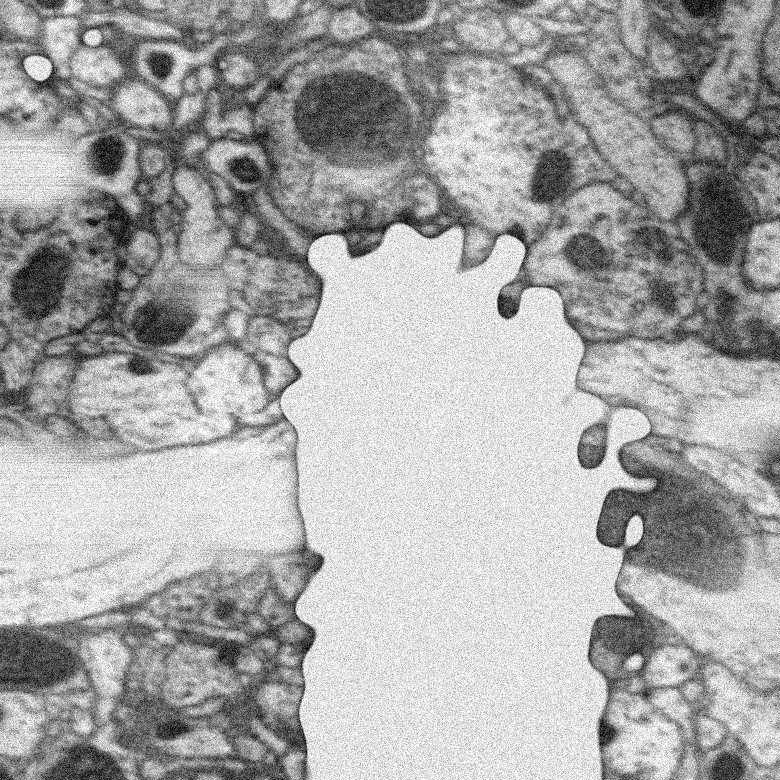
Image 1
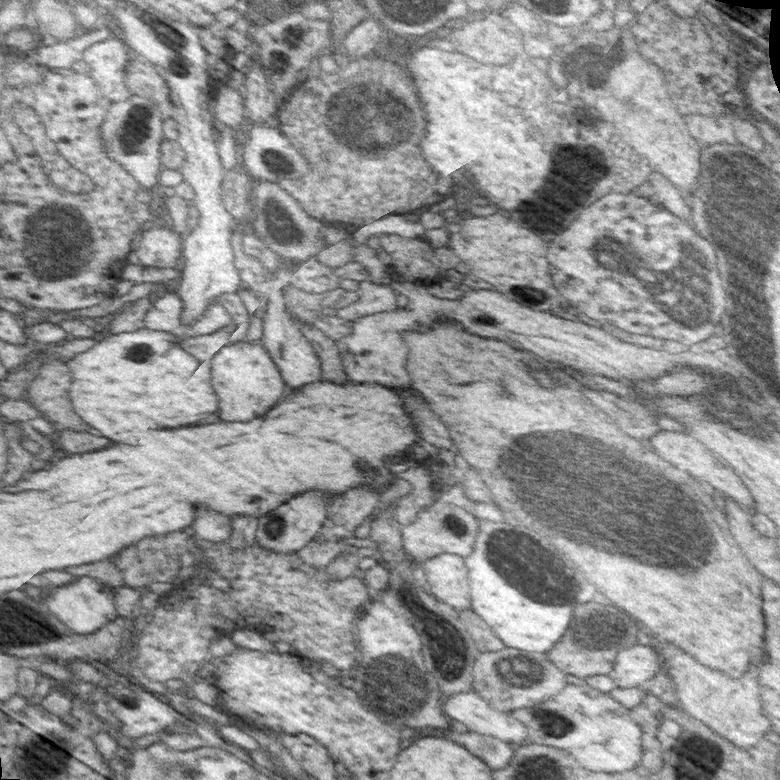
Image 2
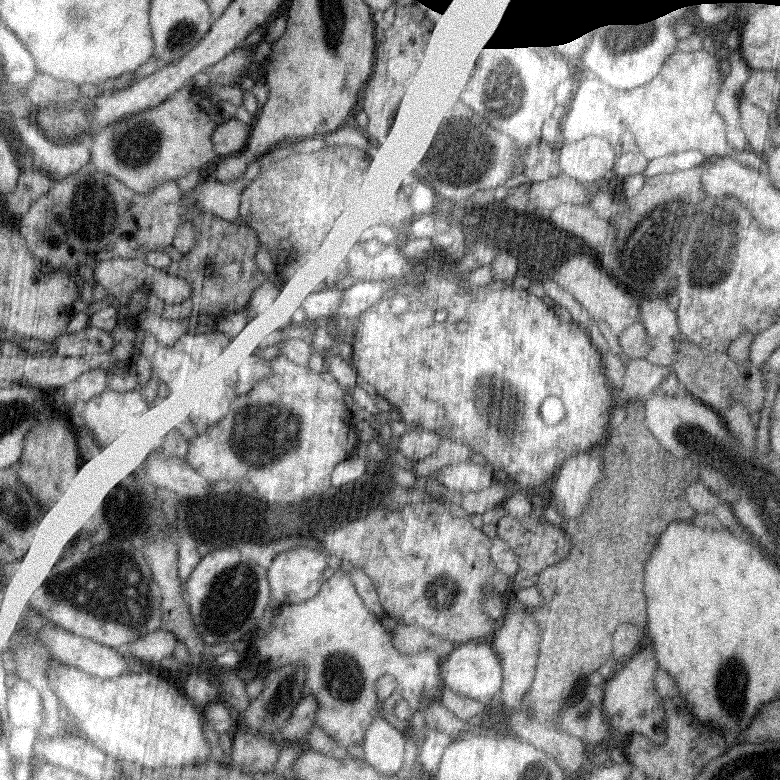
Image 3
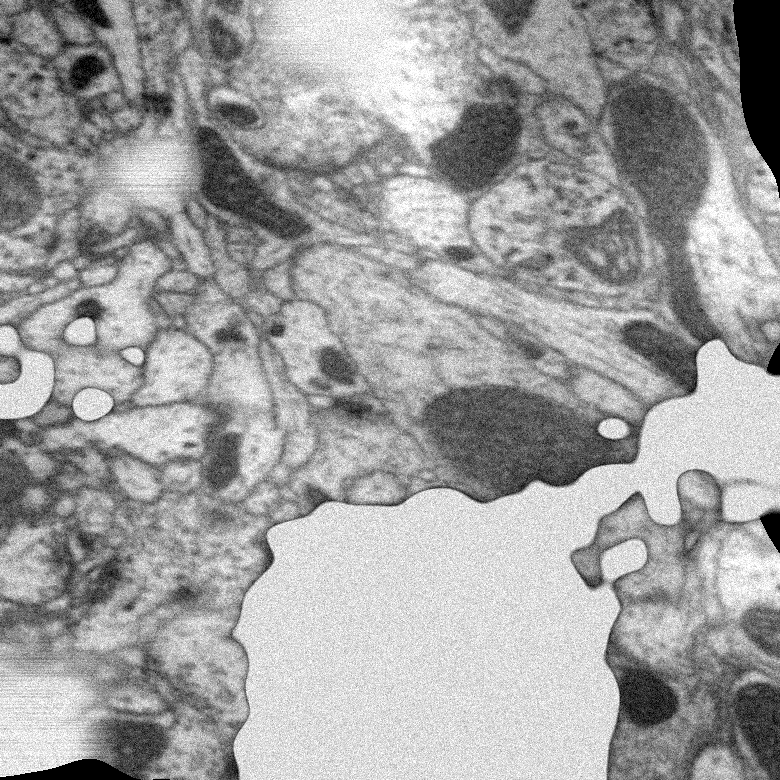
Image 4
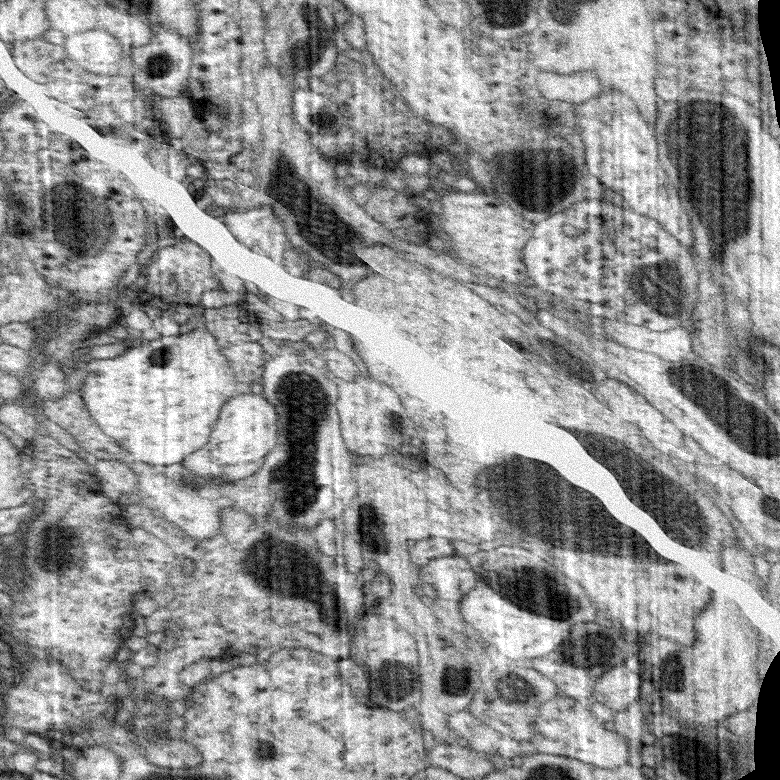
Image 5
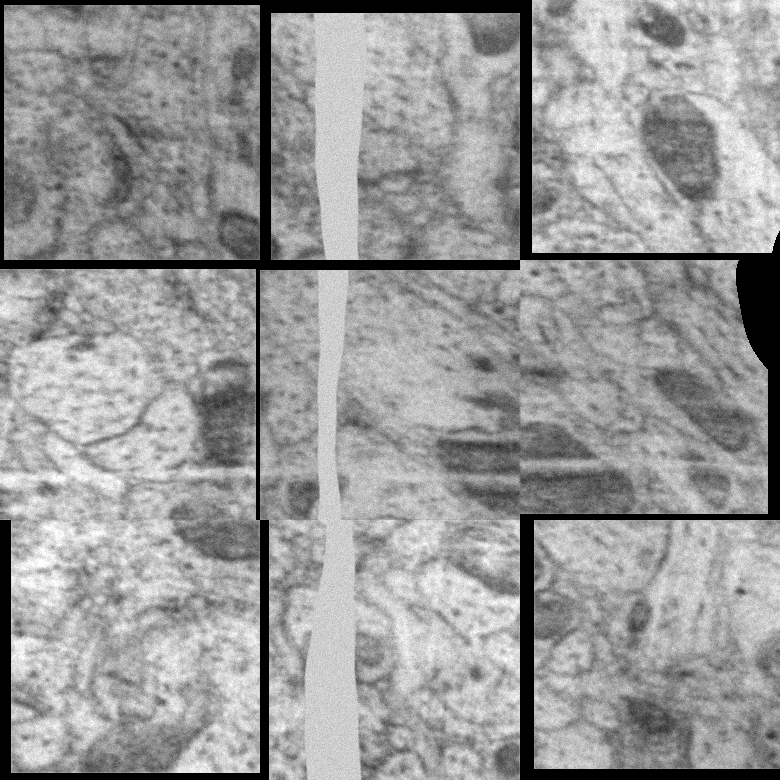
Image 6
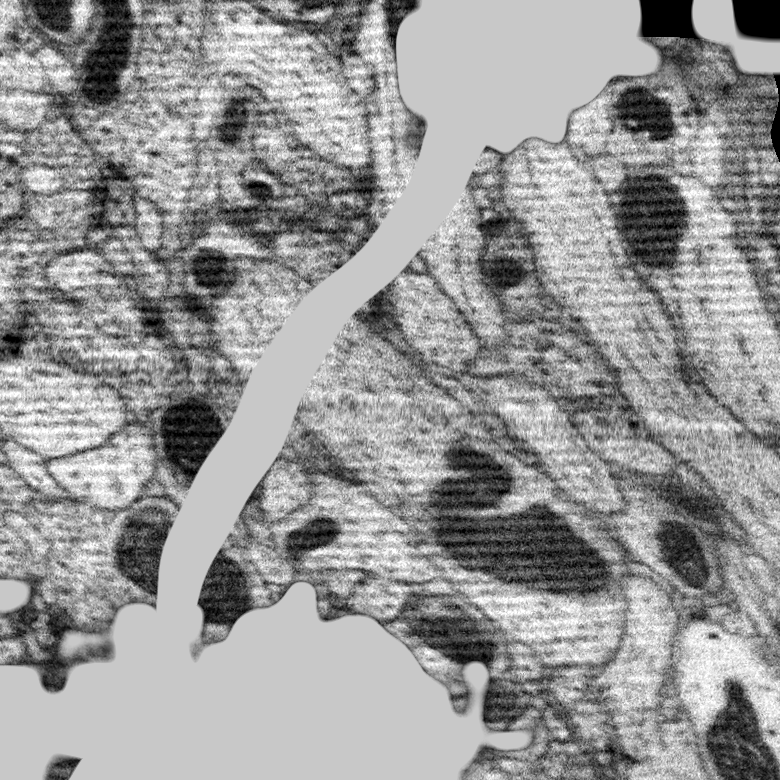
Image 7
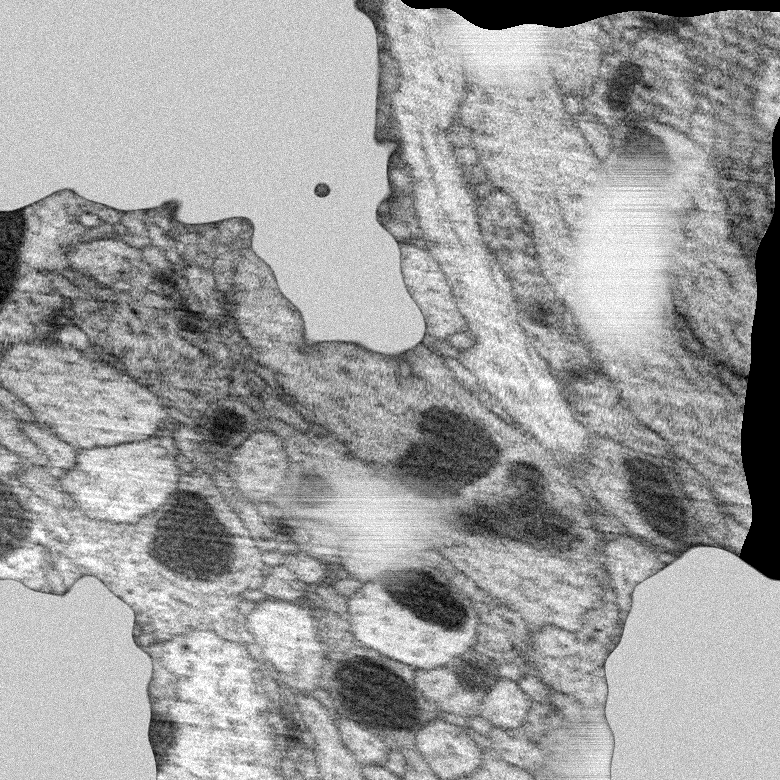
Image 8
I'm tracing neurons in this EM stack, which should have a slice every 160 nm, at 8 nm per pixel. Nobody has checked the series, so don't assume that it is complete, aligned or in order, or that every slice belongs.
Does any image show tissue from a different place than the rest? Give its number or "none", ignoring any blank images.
3

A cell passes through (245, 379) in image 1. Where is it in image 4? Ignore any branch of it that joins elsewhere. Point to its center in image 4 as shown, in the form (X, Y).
(177, 369)

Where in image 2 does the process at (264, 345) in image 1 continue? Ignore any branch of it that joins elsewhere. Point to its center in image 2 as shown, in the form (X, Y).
(333, 371)

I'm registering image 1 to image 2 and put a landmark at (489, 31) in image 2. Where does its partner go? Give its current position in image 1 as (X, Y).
(467, 22)

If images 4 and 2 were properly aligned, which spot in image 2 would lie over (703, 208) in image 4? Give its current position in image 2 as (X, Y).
(778, 257)

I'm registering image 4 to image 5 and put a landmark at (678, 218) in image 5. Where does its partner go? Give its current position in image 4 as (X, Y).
(621, 181)

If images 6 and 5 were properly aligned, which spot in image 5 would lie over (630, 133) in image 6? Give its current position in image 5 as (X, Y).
(648, 120)

